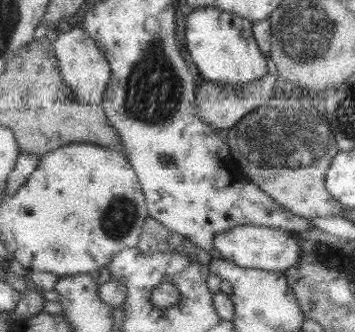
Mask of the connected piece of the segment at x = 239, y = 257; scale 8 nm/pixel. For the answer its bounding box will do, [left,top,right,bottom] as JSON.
[215,225,301,272]

